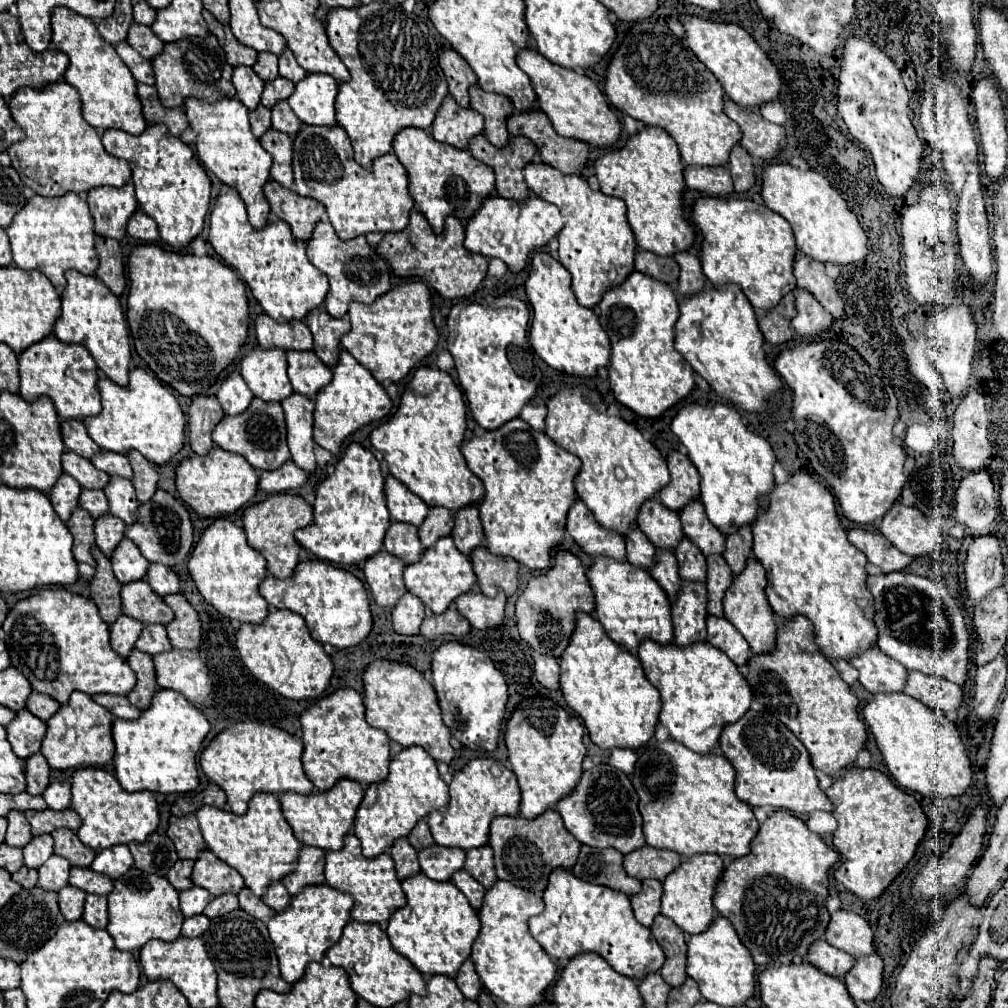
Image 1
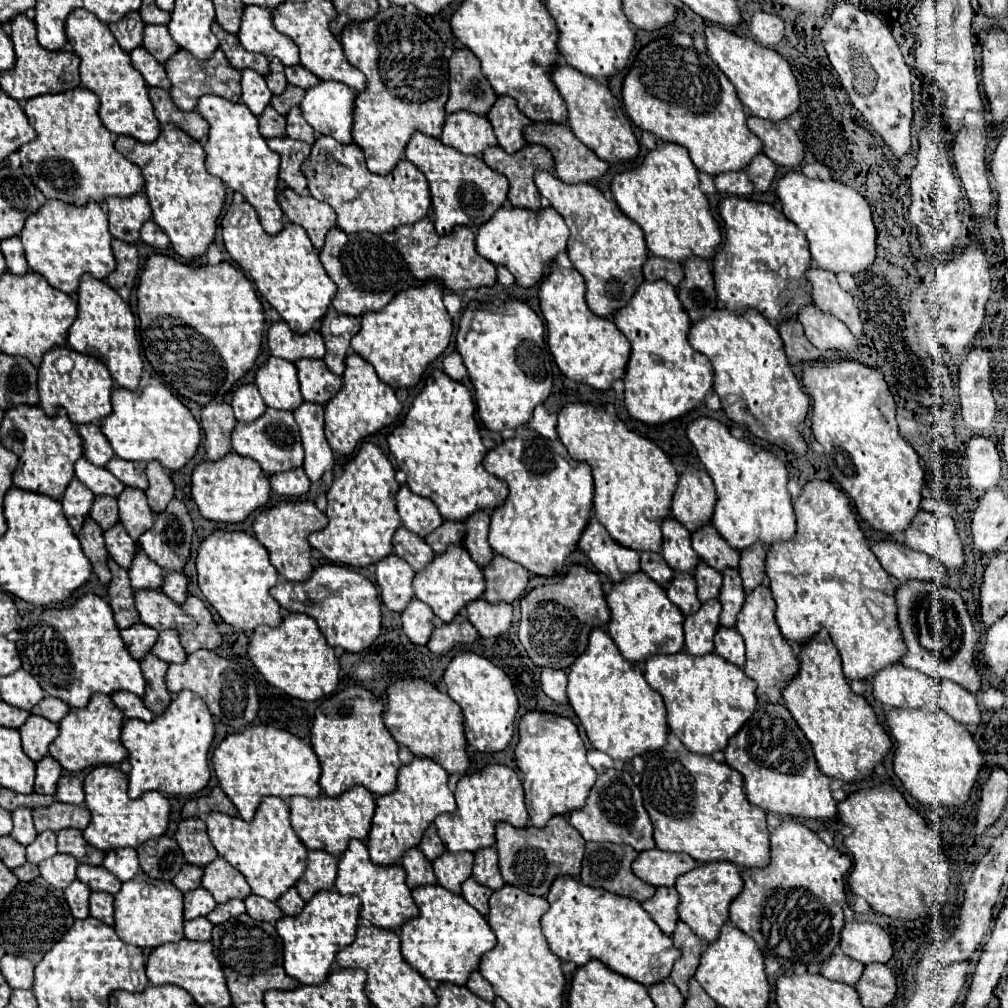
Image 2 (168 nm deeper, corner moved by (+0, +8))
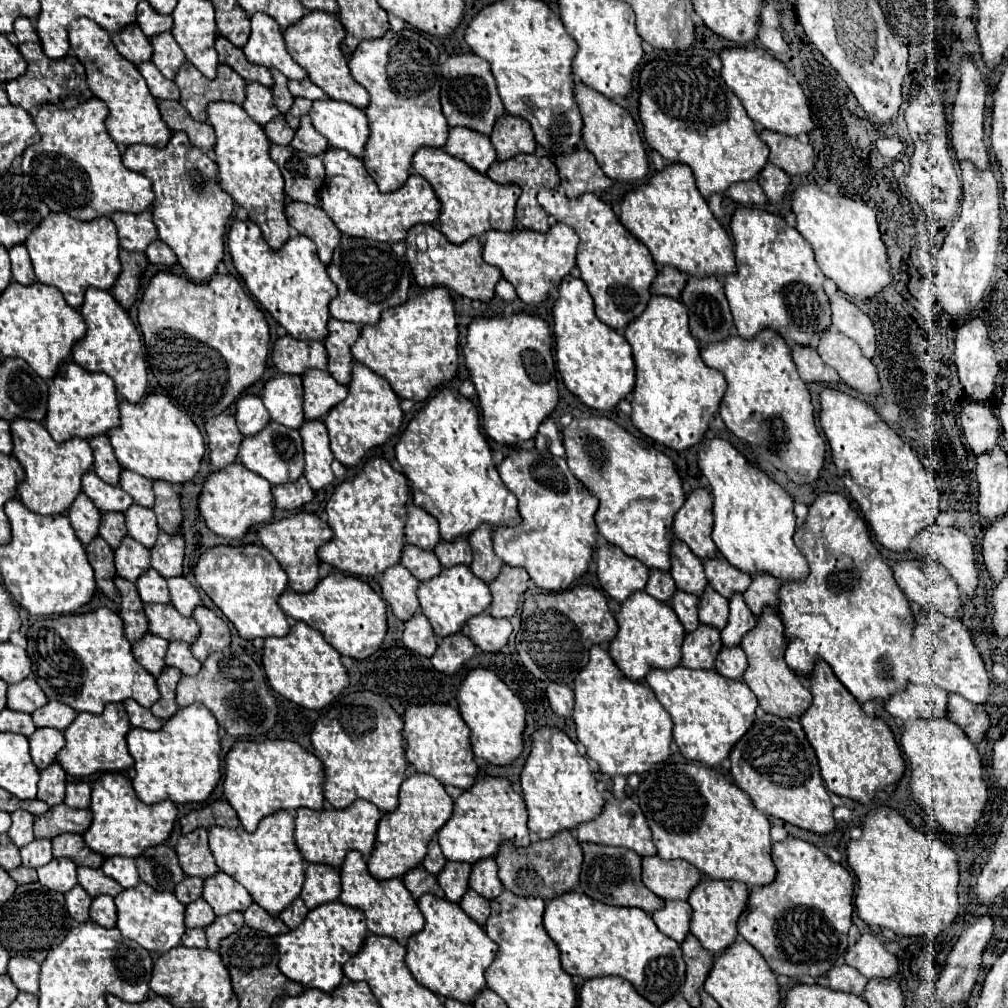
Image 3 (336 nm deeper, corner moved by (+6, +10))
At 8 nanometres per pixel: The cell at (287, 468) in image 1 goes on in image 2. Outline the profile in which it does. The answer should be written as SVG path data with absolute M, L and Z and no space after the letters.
M291 469L285 473L275 473L269 477L269 481L271 481L273 491L281 497L287 497L287 499L299 499L311 487L311 481L303 473L303 469Z

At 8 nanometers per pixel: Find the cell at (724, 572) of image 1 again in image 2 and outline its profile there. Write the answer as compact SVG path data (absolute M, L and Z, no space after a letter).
M725 569L723 571L723 587L721 587L721 627L735 627L735 617L739 615L739 609L743 607L743 583L737 573L737 569Z

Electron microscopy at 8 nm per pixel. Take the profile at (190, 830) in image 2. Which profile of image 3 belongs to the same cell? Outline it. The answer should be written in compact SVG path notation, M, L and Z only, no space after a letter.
M199 827L187 835L181 835L179 843L175 845L175 853L187 875L205 879L219 871L211 851L209 851L209 845L207 845L207 829L205 827Z

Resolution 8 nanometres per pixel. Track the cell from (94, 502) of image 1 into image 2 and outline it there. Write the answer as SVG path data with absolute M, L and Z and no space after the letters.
M95 497L93 509L91 509L91 519L97 521L103 531L111 529L111 525L119 523L117 501L113 497Z

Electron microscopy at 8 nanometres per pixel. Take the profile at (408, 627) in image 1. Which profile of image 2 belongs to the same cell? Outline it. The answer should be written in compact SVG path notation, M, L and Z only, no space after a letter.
M413 599L409 607L401 613L403 631L415 645L427 645L433 629L435 629L435 615L431 607L419 599Z

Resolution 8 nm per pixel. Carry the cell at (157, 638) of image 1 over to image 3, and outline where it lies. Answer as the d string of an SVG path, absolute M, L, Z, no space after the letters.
M169 641L165 663L177 667L185 675L195 675L199 671L199 661L191 655L189 645L185 645L181 641Z

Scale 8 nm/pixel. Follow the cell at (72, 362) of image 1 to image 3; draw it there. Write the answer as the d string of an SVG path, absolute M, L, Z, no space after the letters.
M75 361L65 362L51 379L47 395L45 427L55 441L67 441L71 437L87 439L91 435L107 433L119 425L119 397L113 387L113 379L105 373L91 373L79 367Z

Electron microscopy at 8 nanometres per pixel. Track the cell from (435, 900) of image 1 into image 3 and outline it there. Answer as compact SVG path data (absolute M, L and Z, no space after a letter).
M421 895L417 905L425 917L425 927L411 939L407 939L405 963L413 977L427 989L453 997L463 1003L473 1003L473 995L485 987L485 969L491 965L491 959L497 955L497 943L487 937L483 927L475 923L459 903L435 897Z

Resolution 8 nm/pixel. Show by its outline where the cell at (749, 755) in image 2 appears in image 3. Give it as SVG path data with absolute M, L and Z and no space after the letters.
M763 713L735 743L729 759L735 785L749 795L759 811L807 831L833 831L833 803L829 801L829 791L819 773L815 751L807 743L799 719L781 719L777 715Z

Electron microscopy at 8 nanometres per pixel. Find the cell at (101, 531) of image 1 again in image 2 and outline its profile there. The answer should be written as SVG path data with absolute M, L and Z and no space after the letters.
M117 523L109 531L105 531L105 543L107 543L109 555L117 561L117 565L123 569L129 569L131 561L137 553L137 541L133 541L129 537L129 533L123 529L121 523Z

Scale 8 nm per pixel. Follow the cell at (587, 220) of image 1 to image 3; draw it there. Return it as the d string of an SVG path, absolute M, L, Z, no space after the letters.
M541 189L537 201L549 215L573 227L579 235L577 267L595 301L595 315L613 329L627 327L637 315L641 315L651 297L649 287L657 275L657 267L649 249L619 223L613 209L595 193L583 193L577 199L569 199L557 189Z

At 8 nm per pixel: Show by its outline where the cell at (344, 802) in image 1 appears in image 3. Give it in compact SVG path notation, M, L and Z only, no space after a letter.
M357 799L353 805L345 809L297 809L295 817L295 843L309 863L325 863L331 867L339 867L349 849L357 849L363 857L369 857L373 851L373 839L377 831L377 821L381 811L365 801Z

